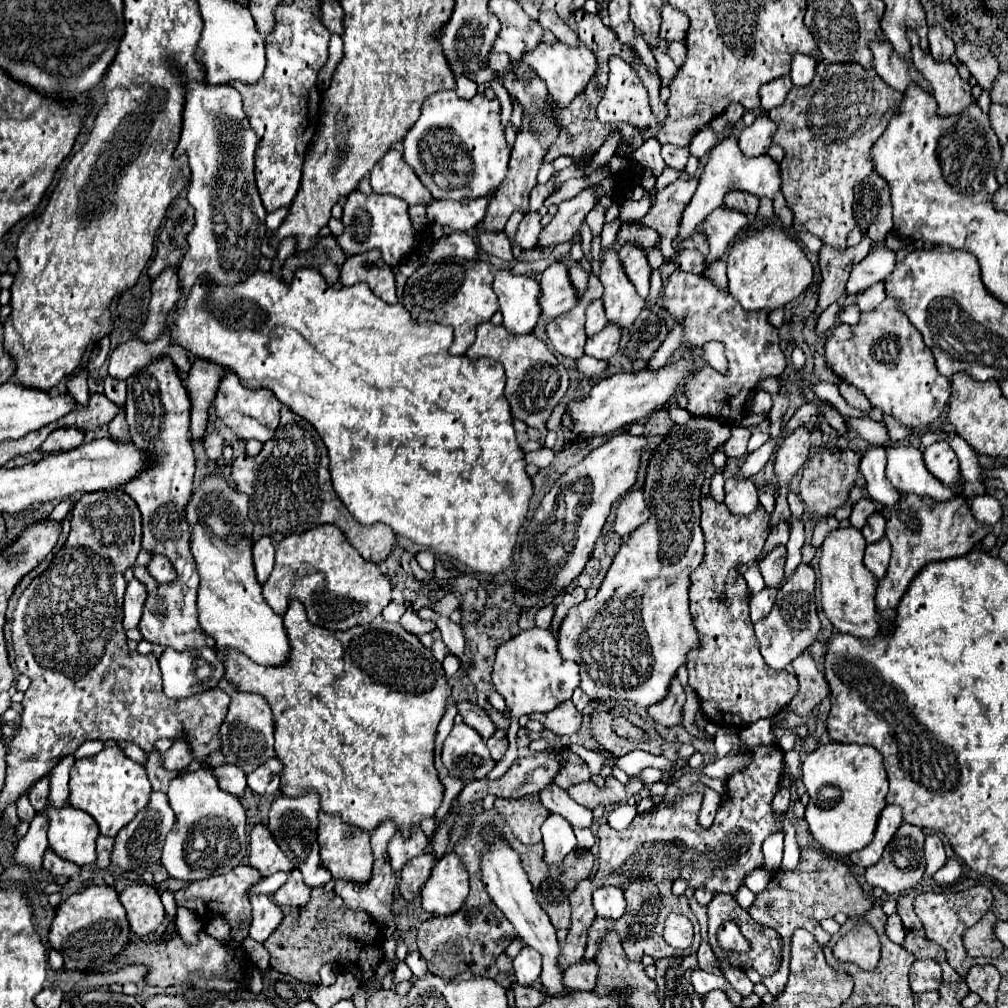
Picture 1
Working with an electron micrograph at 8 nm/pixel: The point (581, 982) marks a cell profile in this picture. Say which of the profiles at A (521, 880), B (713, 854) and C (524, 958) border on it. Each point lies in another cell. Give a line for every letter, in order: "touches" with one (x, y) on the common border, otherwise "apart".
A: touches (564, 981)
B: touches (573, 963)
C: apart

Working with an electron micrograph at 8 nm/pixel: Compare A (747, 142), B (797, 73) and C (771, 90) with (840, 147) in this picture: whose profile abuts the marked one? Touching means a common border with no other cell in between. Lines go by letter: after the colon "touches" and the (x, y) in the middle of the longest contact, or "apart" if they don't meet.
A: touches (774, 126)
B: touches (812, 79)
C: touches (783, 102)

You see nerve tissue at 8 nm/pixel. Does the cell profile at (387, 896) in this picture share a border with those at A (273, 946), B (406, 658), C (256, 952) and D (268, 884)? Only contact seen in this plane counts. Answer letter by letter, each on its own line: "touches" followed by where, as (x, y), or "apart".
A: touches (362, 910)
B: touches (386, 822)
C: apart
D: apart

